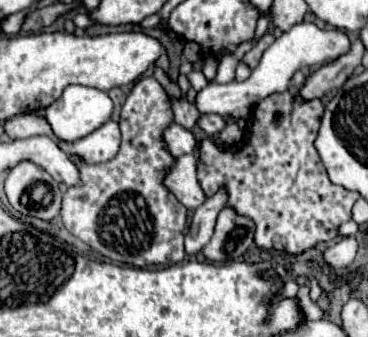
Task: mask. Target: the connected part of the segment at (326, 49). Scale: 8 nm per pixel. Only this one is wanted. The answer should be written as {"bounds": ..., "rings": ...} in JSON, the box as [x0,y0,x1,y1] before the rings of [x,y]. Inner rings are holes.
{"bounds":[196,23,350,117],"rings":[[[300,23],[294,25],[294,29],[290,29],[288,33],[282,33],[262,55],[258,67],[252,71],[252,75],[238,83],[232,81],[228,85],[220,85],[220,83],[208,83],[204,89],[200,89],[196,93],[196,109],[200,113],[216,113],[216,115],[232,115],[232,117],[246,117],[250,113],[250,109],[254,109],[254,105],[276,91],[284,91],[288,87],[288,79],[294,75],[294,71],[304,71],[306,75],[310,75],[312,71],[316,71],[320,65],[324,65],[326,61],[346,53],[350,49],[348,37],[342,31],[322,31],[318,29],[314,23]]]}

